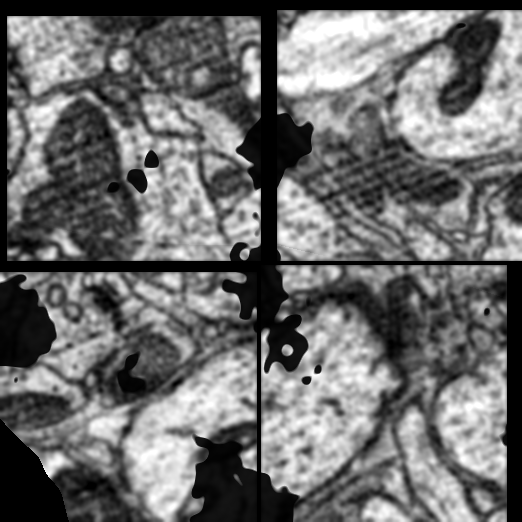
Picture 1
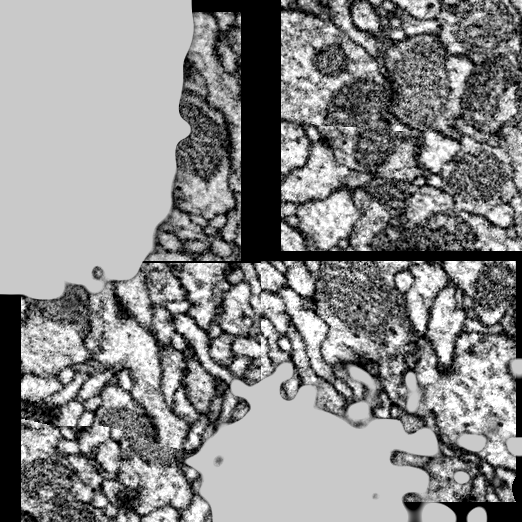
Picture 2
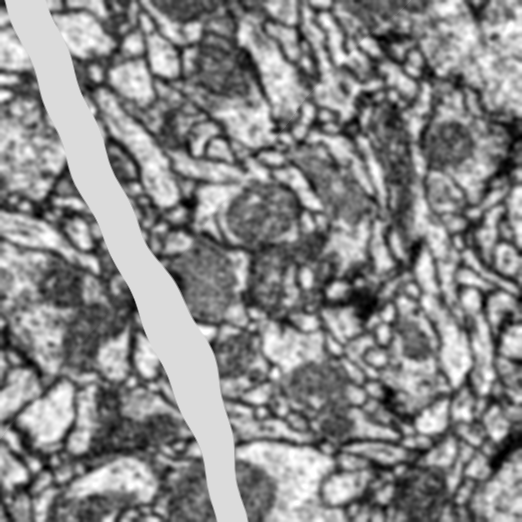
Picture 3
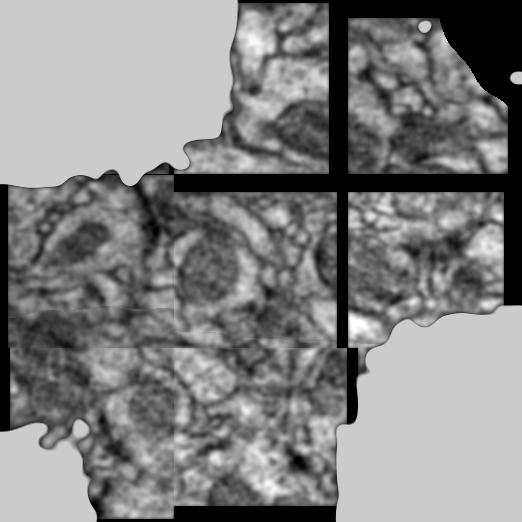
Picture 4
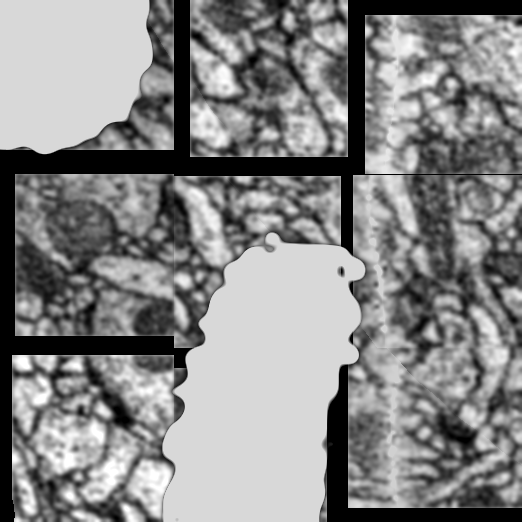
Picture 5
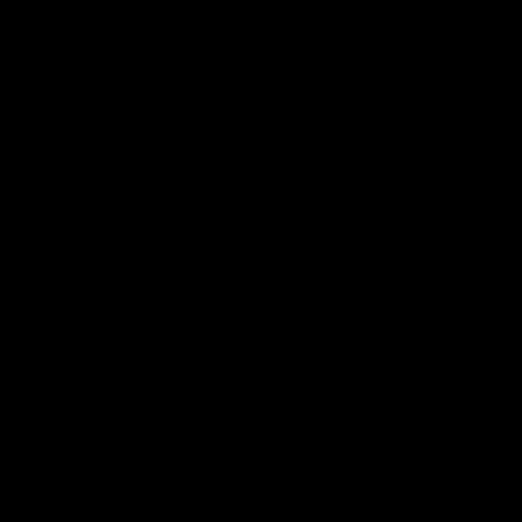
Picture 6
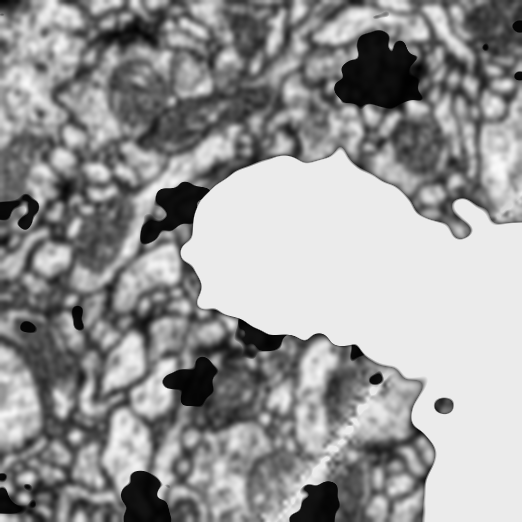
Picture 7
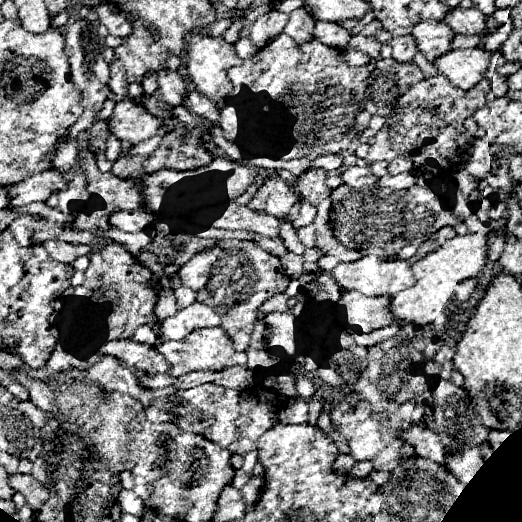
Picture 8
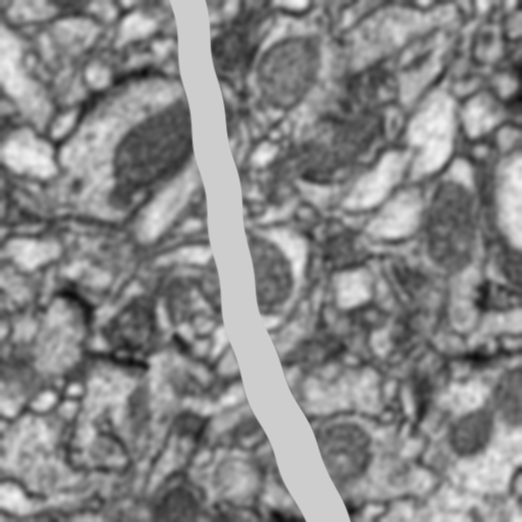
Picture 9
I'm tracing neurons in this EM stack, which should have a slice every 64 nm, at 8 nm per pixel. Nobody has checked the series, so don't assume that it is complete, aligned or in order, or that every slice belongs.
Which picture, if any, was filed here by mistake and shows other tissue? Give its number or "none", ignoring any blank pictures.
1

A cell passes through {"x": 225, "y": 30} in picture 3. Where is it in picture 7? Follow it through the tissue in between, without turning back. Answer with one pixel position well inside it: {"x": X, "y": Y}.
{"x": 95, "y": 305}

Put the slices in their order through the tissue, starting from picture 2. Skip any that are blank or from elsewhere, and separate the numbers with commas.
2, 3, 5, 7, 9, 4, 8

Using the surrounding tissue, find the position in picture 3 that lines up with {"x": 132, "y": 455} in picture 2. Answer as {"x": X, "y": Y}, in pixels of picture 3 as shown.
{"x": 397, "y": 354}

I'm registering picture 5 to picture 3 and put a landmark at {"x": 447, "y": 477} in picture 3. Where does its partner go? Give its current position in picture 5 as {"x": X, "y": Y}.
{"x": 507, "y": 492}

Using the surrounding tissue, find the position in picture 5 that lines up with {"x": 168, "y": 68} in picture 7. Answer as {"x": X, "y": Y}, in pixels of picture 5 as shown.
{"x": 489, "y": 185}

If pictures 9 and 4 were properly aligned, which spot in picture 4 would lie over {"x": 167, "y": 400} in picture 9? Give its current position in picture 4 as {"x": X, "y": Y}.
{"x": 100, "y": 268}

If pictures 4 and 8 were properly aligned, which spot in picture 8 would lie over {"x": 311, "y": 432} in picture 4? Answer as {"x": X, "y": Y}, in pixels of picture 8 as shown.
{"x": 352, "y": 443}

